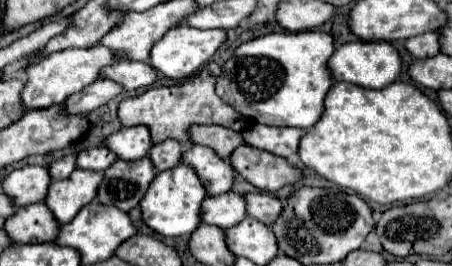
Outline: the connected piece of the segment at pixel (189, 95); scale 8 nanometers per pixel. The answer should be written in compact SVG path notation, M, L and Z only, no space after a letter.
M214 62L214 72L212 72L212 64L208 64L198 74L186 78L182 84L150 88L140 96L126 98L118 106L118 118L120 118L122 126L138 126L138 124L148 126L148 130L152 134L152 144L158 144L166 138L174 138L188 146L190 146L190 142L188 142L186 128L190 124L218 124L224 128L232 128L236 132L246 130L250 126L250 120L244 118L242 114L238 114L228 104L224 104L214 92L214 82L216 82L216 76L220 74L220 70L222 70L220 64Z

